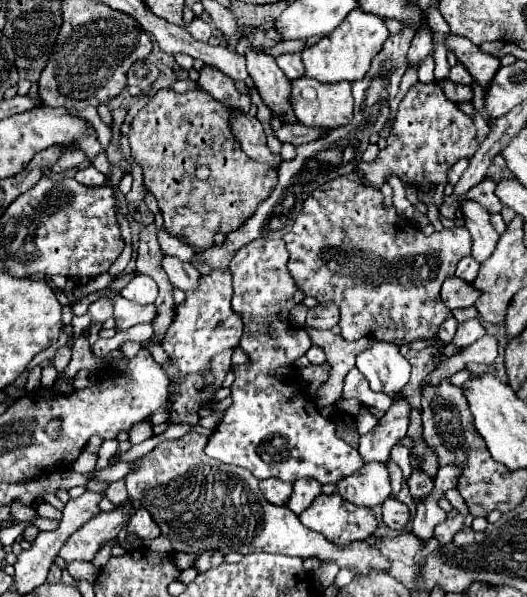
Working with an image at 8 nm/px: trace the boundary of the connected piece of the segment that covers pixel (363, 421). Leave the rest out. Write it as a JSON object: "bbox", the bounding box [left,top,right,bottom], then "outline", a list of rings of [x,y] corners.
{"bbox":[356,410,376,436],"outline":[[[360,410],[360,414],[356,416],[356,426],[358,426],[358,434],[360,436],[364,436],[364,434],[368,434],[374,426],[376,426],[376,418],[370,414],[370,412],[366,412],[366,410]]]}

